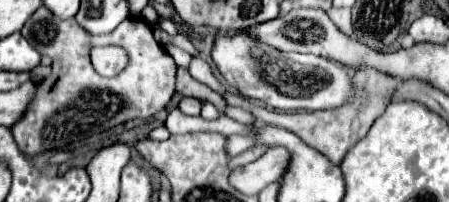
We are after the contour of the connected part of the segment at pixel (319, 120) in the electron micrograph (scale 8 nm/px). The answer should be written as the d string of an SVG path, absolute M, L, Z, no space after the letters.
M373 67L359 69L353 79L355 79L355 85L361 87L367 95L355 95L355 101L351 101L351 103L347 103L347 105L343 105L339 109L331 109L331 111L291 113L291 115L269 111L267 113L267 121L263 121L263 123L269 123L269 125L275 125L275 127L283 127L283 129L293 131L309 147L317 149L331 163L339 165L343 161L343 157L347 155L347 151L367 135L367 131L371 129L373 121L385 111L385 107L387 107L387 101L383 99L385 91L389 91L397 83L397 79L393 75L383 75L383 71L375 71Z

